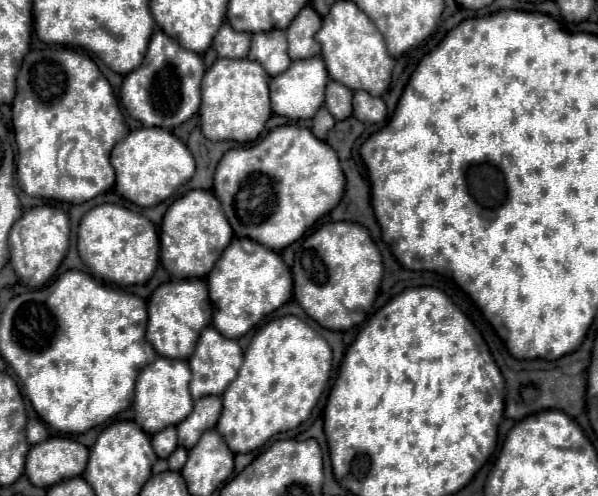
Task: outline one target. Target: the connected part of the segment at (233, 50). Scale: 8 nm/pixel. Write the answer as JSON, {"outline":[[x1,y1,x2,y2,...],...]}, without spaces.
{"outline":[[224,22,212,42,212,48,218,52,218,56,238,56,246,58,250,50,250,34,248,32,236,32,230,28,228,22]]}

